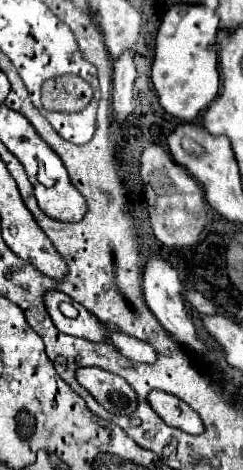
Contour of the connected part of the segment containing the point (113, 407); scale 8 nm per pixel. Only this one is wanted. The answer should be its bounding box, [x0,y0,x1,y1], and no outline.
[77,368,137,414]

